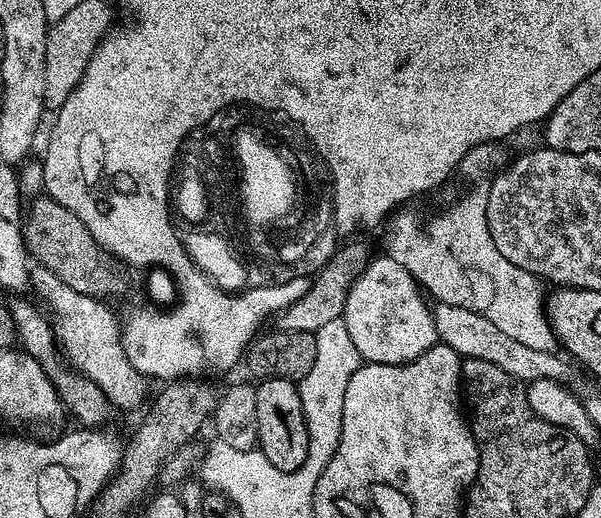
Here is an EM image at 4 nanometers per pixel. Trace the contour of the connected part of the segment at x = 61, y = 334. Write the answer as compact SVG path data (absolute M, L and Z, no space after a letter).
M39 265L30 270L31 290L46 301L52 316L53 329L67 362L80 374L98 384L101 391L115 407L134 409L146 397L145 376L133 367L124 353L123 332L119 318L107 308L103 300L77 293L58 280L50 269Z

